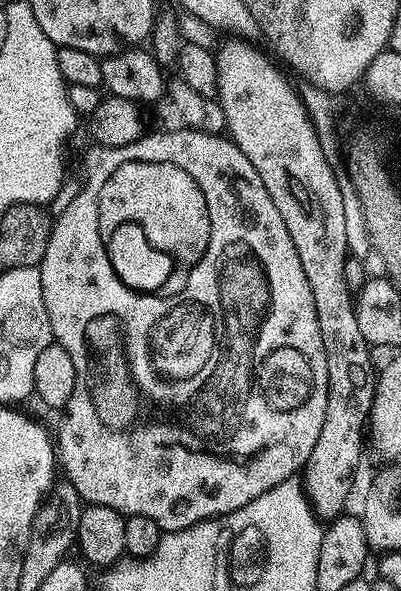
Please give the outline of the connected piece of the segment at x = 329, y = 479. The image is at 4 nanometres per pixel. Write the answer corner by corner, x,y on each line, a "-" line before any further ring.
243,38
227,39
229,40
223,45
218,45
215,52
219,83
217,101
227,119
226,131
241,150
241,154
245,154
245,158
253,162
253,170
261,174
261,182
265,182
265,190
269,190
273,206
277,206
281,219
285,221
285,230
289,230
289,238
293,238
293,246
297,246
297,258
301,258
301,270
305,270
305,278
309,278
309,290
313,290
313,302
317,310
317,326
321,326
321,342
327,367
325,422
321,422
321,435
313,445
313,454
309,454
307,465
301,470
301,483
303,491
307,493
307,501
311,503
311,511
320,521
330,522
335,517
344,515
346,508
343,507
351,496
355,467
359,464
359,455
362,454
363,448
365,452
365,429
369,424
377,379
377,364
375,368
374,362
371,361
373,348
361,334
356,301
345,280
345,264
349,259
349,253
346,244
344,203
341,190
338,189
335,169
323,153
317,130
307,116
296,85
291,85
283,77
284,69
266,51
263,53
261,49
254,48
251,42

